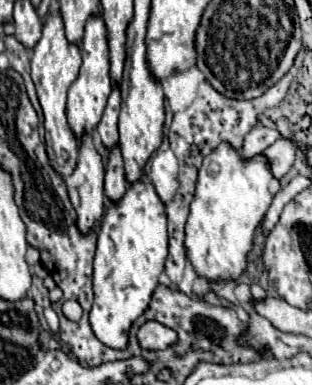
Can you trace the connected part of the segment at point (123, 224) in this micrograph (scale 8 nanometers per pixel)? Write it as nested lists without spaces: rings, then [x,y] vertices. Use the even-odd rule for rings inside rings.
[[[137,180],[117,202],[107,200],[99,230],[93,264],[95,302],[89,314],[95,336],[111,348],[127,346],[127,332],[149,306],[167,260],[167,214],[149,180]]]

